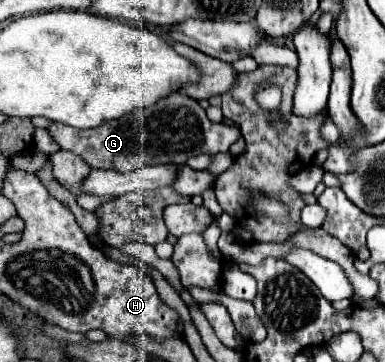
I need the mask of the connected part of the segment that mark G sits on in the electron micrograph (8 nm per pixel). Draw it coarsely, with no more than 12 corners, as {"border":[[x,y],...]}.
{"border":[[182,91],[94,129],[60,149],[122,173],[226,153],[240,135]]}

